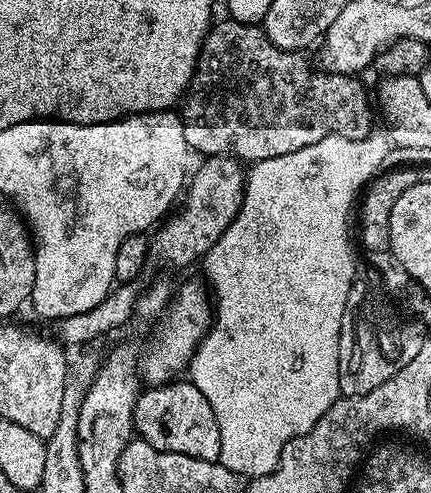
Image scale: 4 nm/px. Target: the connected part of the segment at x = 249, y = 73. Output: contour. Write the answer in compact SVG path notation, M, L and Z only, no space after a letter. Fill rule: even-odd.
M229 17L223 18L223 21L215 22L205 37L201 47L201 53L198 56L197 63L194 65L193 79L190 80L190 86L187 89L187 95L180 103L180 116L184 129L185 143L189 150L202 153L201 156L223 157L233 156L238 160L246 163L263 161L264 159L274 159L277 156L290 155L295 151L300 151L303 147L310 147L313 143L327 138L328 135L338 134L344 138L364 139L373 132L372 111L373 106L369 105L366 97L366 91L363 85L358 81L359 78L351 74L344 73L327 73L317 71L318 74L310 67L306 56L301 50L290 51L283 50L272 44L261 26L246 25L238 20L232 20Z

